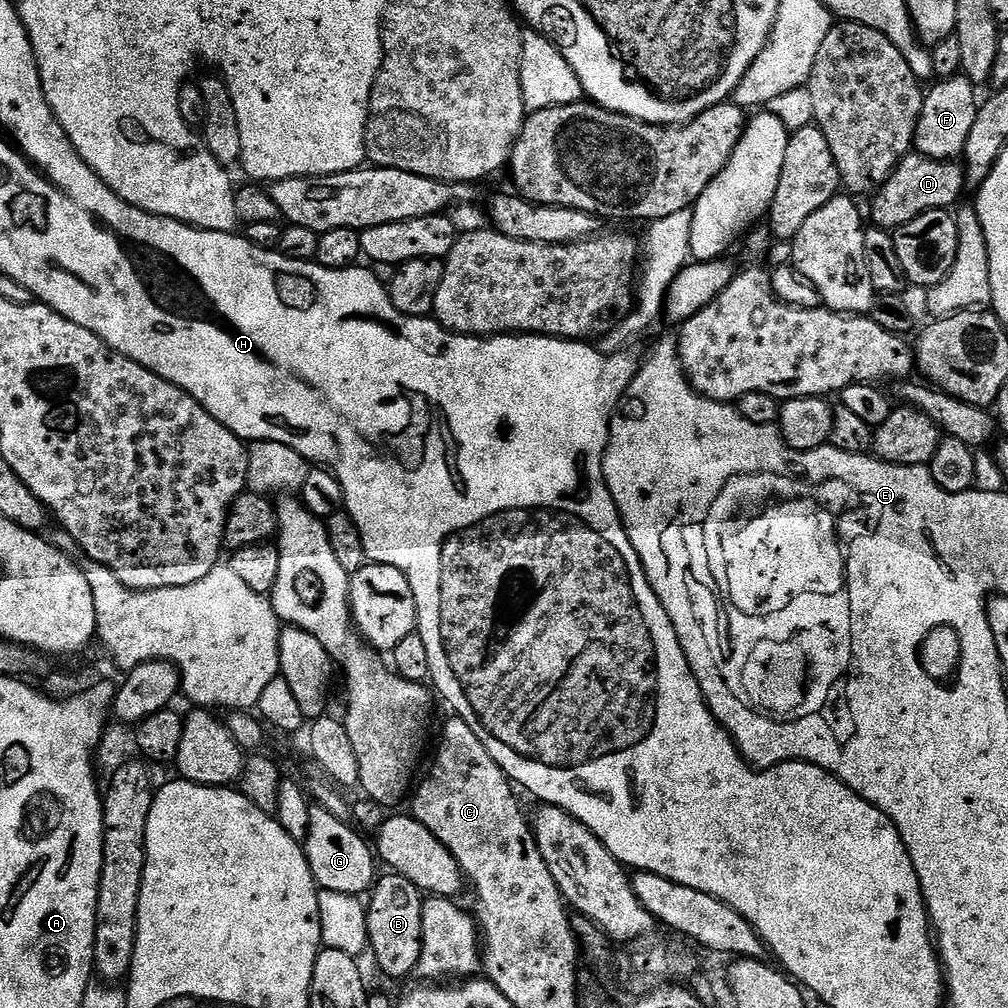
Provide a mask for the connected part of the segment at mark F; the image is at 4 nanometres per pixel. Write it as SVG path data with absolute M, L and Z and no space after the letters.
M963 74L952 76L948 80L933 83L924 93L924 105L922 114L918 118L918 130L916 131L915 151L921 152L926 158L935 160L954 160L959 161L966 150L966 142L970 139L970 129L974 127L974 118L978 118L980 104L976 100L977 85L966 79Z

